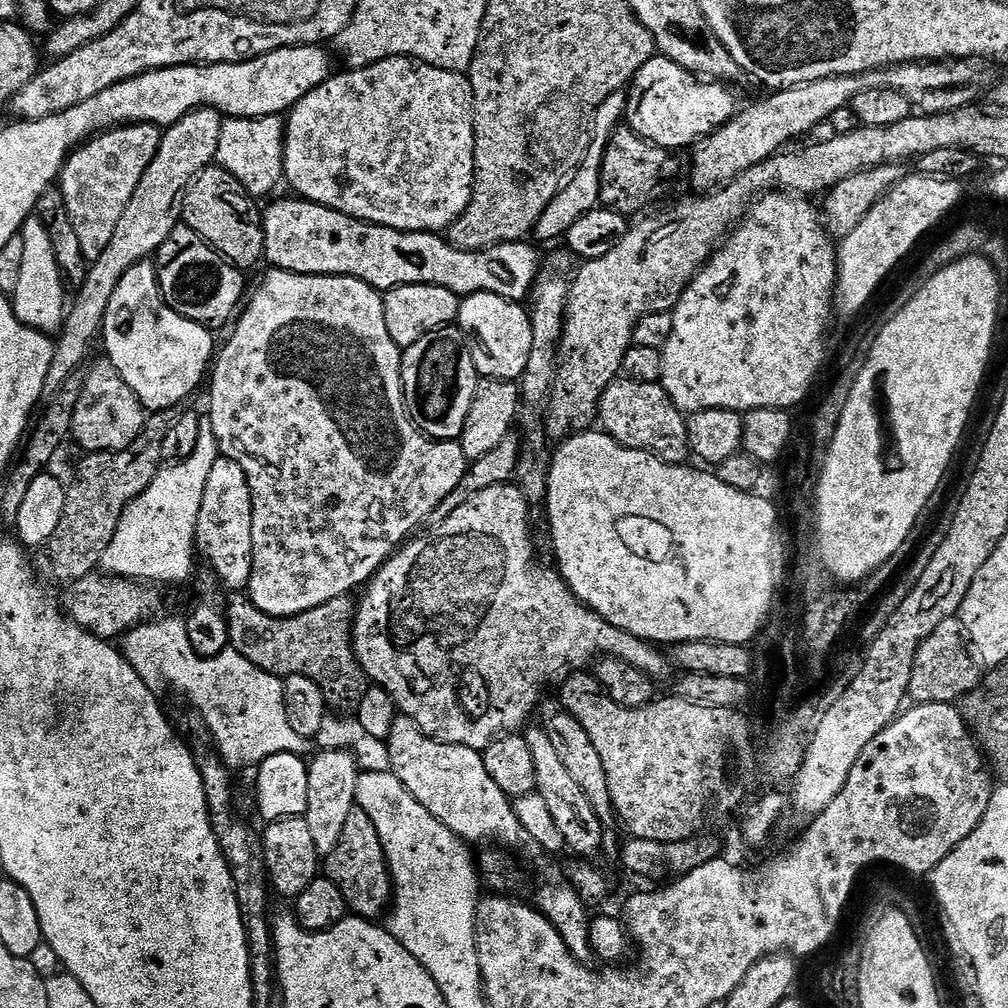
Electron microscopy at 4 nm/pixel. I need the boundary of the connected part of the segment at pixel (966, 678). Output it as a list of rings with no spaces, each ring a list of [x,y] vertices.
[[[959,615],[946,618],[922,642],[918,654],[914,658],[914,666],[910,674],[908,695],[916,704],[948,703],[955,705],[970,690],[979,686],[982,679],[981,661],[970,643],[970,632],[960,621]]]

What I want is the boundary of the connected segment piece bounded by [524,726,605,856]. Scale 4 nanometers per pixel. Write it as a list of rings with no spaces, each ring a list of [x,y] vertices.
[[[529,727],[524,735],[534,759],[536,792],[544,798],[550,809],[554,822],[562,832],[565,847],[570,852],[572,850],[582,856],[590,856],[602,844],[604,822],[598,818],[596,811],[590,806],[585,792],[578,786],[578,782],[575,782],[574,778],[571,777],[570,770],[567,770],[566,766],[563,765],[562,758],[555,752],[549,735],[546,734],[543,727],[535,727]]]

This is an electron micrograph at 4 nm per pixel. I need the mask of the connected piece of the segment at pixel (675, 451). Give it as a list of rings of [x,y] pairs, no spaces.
[[[617,378],[602,394],[598,424],[624,448],[648,452],[667,464],[687,465],[692,456],[685,413],[666,394],[663,384]]]

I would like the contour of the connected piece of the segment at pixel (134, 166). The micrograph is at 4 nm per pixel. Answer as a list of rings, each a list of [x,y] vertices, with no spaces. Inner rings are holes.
[[[154,124],[117,126],[91,137],[65,160],[58,187],[85,260],[93,262],[102,258],[102,250],[110,246],[118,218],[122,218],[126,206],[130,206],[138,182],[142,182],[142,174],[146,174],[146,166],[150,166],[154,154],[158,154],[161,135],[161,129]]]

